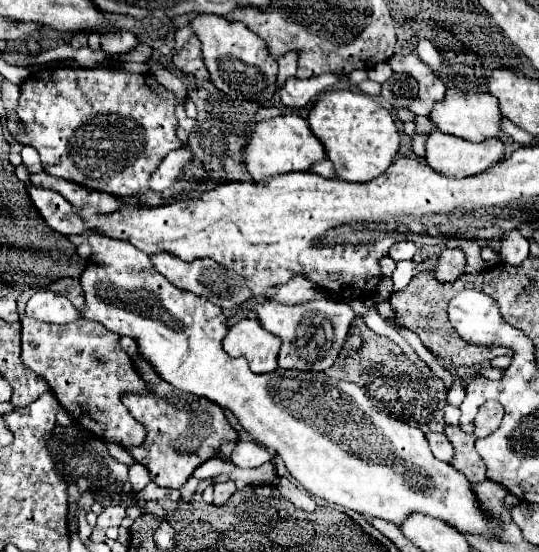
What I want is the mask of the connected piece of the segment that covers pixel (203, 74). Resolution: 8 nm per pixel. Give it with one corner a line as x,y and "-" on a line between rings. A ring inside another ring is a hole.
191,37
187,45
179,53
173,55
171,61
179,71
187,75
195,75
197,79
207,79
207,69
201,55
201,43
197,41
197,37

